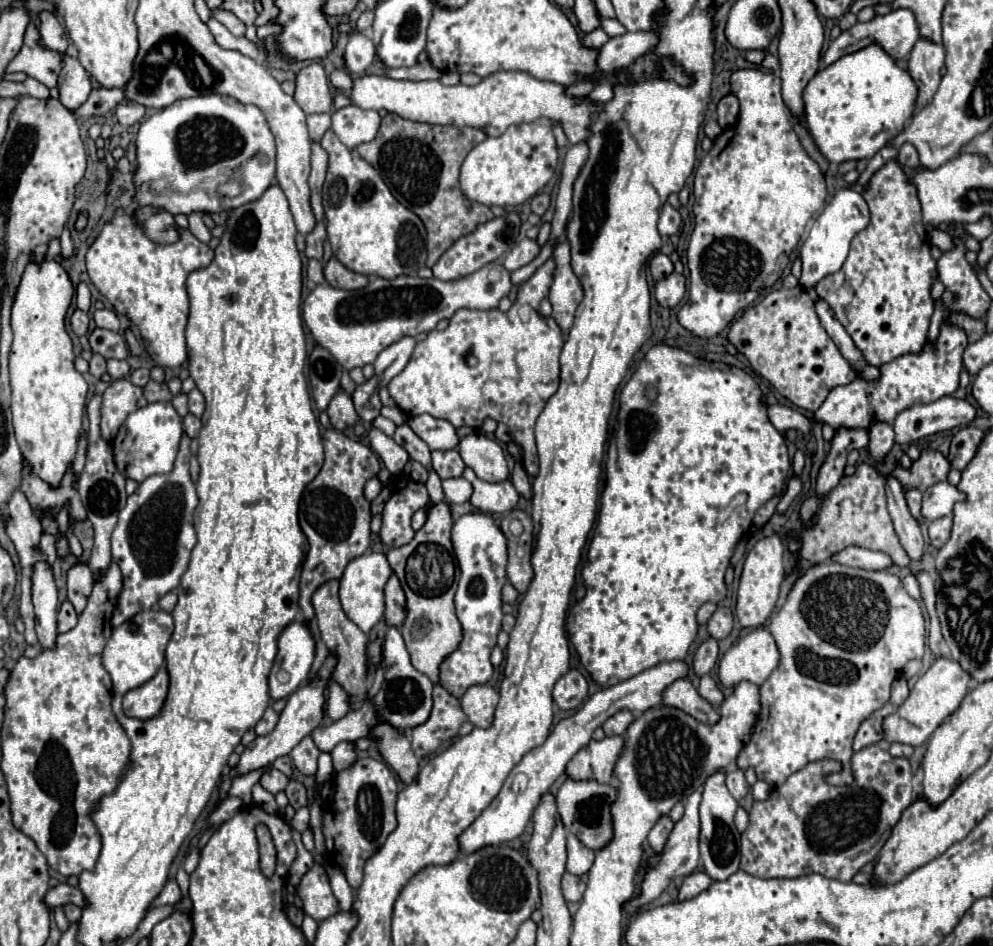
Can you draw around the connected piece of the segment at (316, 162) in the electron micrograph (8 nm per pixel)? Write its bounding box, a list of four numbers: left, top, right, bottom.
[308,142,328,220]

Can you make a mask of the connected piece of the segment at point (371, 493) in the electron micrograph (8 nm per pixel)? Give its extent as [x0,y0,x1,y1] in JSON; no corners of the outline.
[364,478,382,502]

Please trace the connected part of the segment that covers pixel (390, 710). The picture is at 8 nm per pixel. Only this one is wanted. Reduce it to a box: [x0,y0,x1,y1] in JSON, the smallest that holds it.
[312,626,434,752]

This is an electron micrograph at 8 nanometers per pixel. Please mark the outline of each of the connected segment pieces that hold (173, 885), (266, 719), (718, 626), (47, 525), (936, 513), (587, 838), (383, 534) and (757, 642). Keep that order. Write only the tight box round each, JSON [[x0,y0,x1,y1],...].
[[150,878,182,908],[256,708,278,736],[708,608,732,640],[20,460,86,558],[922,482,966,522],[556,780,616,850],[379,478,430,548],[718,628,780,688]]

